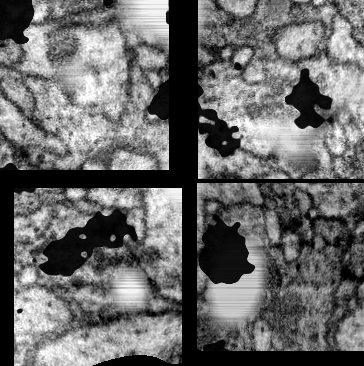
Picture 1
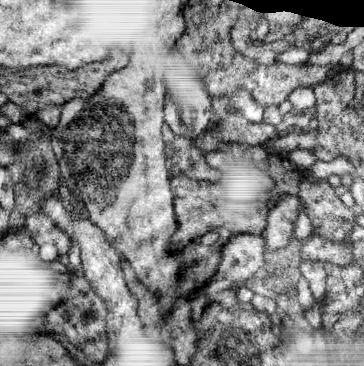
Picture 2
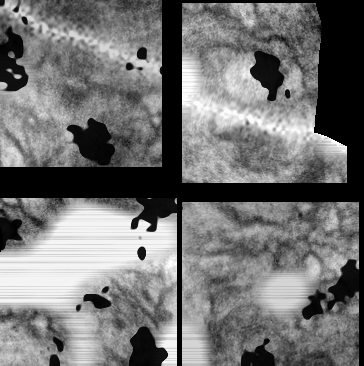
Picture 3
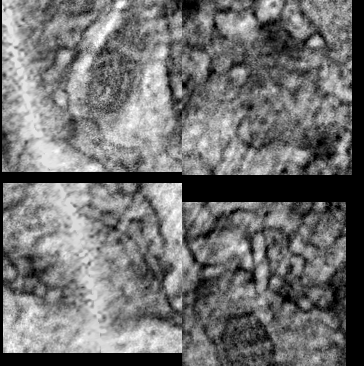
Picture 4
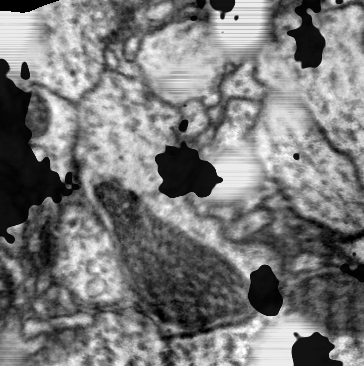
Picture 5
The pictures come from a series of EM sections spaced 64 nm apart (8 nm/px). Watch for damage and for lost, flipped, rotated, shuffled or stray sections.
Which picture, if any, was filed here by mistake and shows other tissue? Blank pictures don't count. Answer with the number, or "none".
5

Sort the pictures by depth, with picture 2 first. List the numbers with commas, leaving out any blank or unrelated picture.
2, 4, 1, 3

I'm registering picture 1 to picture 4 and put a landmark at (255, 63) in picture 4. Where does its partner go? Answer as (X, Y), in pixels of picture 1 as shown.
(262, 40)

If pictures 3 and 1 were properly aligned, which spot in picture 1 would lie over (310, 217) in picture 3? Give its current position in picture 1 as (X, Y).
(299, 161)

